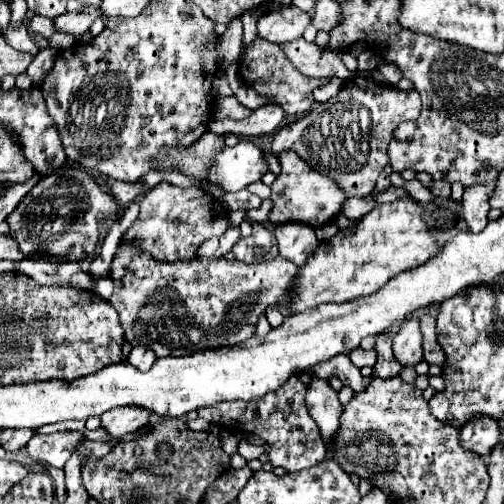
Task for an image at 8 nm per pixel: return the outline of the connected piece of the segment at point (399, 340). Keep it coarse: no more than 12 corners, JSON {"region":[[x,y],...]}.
{"region":[[411,317],[393,339],[403,367],[423,361],[419,319]]}

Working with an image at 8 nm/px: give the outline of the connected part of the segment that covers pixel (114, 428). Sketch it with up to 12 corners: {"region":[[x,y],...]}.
{"region":[[115,407],[101,415],[111,437],[135,433],[151,421],[143,407]]}

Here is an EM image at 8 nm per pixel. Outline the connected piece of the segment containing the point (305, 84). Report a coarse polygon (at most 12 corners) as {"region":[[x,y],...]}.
{"region":[[255,39],[239,59],[241,81],[305,115],[331,79],[297,71],[275,43]]}

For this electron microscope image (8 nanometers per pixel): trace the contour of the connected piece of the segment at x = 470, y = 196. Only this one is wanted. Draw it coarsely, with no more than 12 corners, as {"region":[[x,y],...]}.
{"region":[[495,181],[465,187],[463,209],[469,231],[489,223],[489,197]]}

